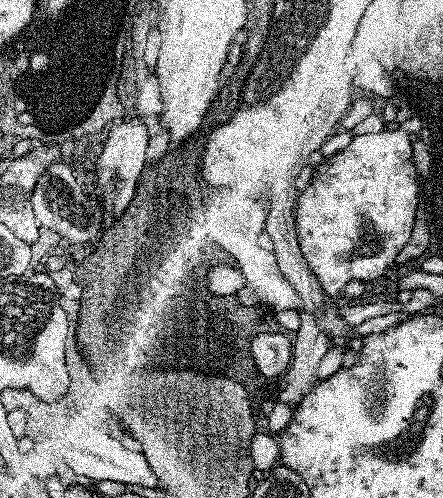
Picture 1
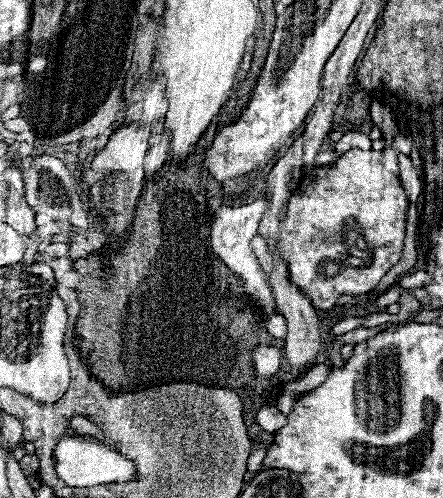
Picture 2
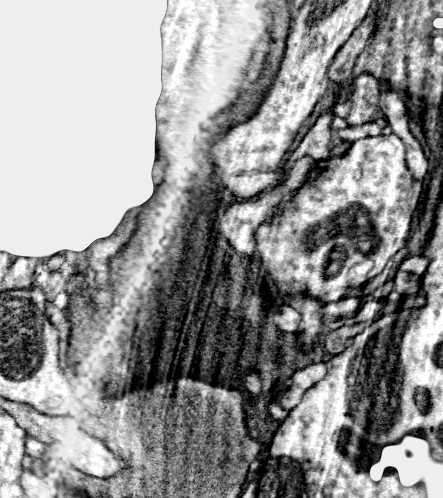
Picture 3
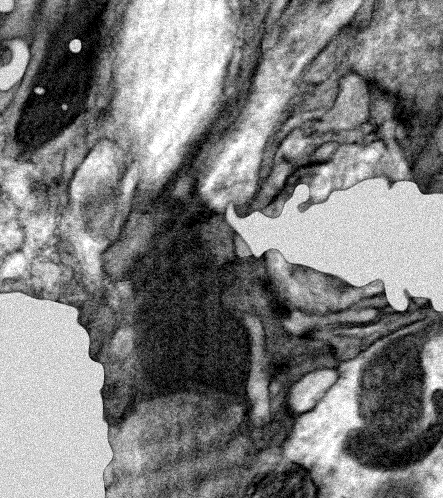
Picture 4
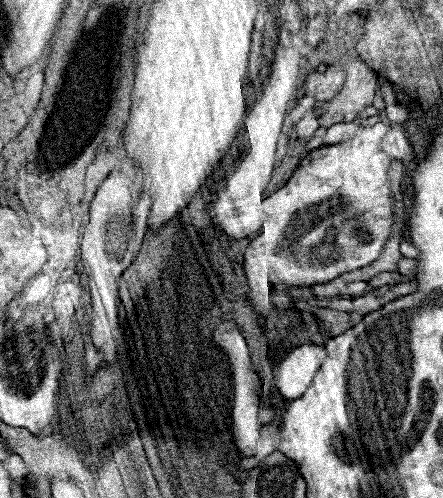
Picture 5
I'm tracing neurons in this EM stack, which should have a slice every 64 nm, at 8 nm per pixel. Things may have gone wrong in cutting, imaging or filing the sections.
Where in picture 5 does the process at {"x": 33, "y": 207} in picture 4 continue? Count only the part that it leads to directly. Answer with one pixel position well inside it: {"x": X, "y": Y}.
{"x": 49, "y": 201}

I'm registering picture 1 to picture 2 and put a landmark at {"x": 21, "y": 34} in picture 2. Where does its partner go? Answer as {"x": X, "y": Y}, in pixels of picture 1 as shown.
{"x": 20, "y": 30}

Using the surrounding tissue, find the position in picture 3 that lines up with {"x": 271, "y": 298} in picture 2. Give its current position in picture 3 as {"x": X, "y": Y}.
{"x": 281, "y": 291}

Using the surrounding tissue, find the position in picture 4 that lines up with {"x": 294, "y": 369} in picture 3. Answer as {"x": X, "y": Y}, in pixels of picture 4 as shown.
{"x": 303, "y": 374}

